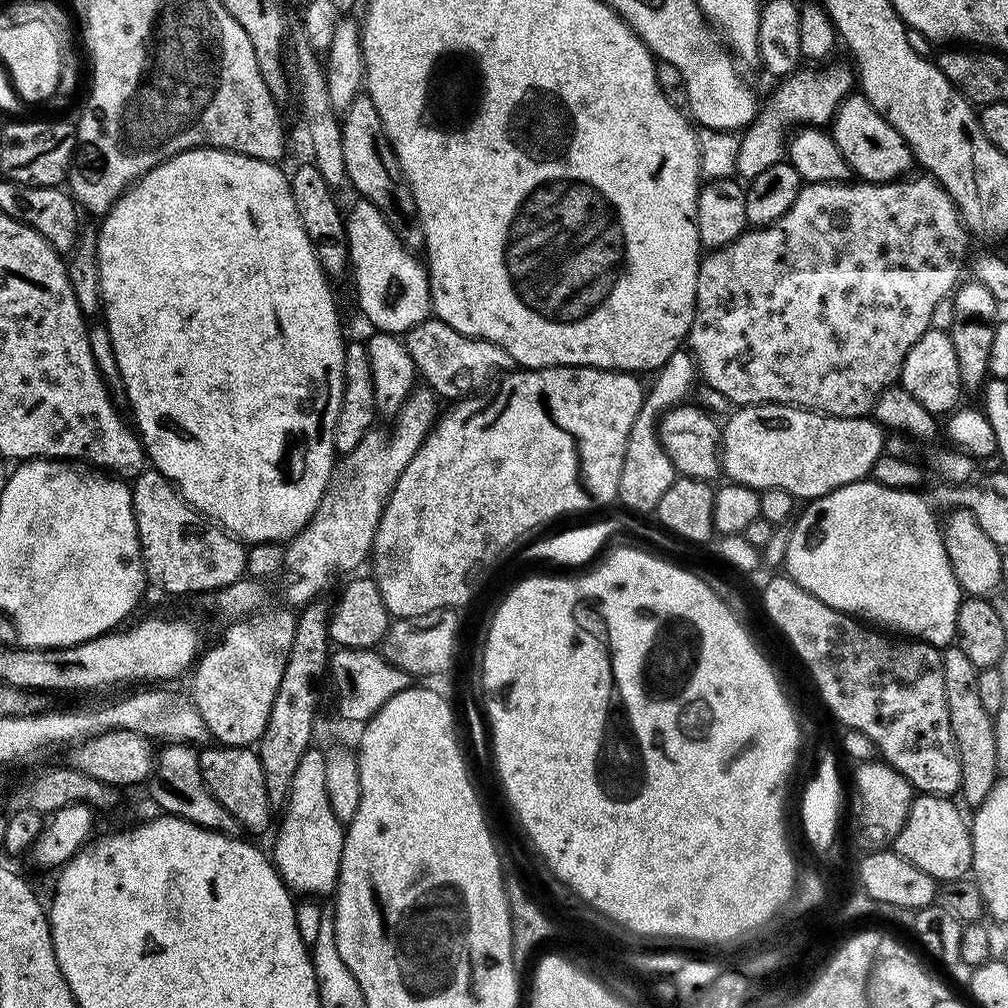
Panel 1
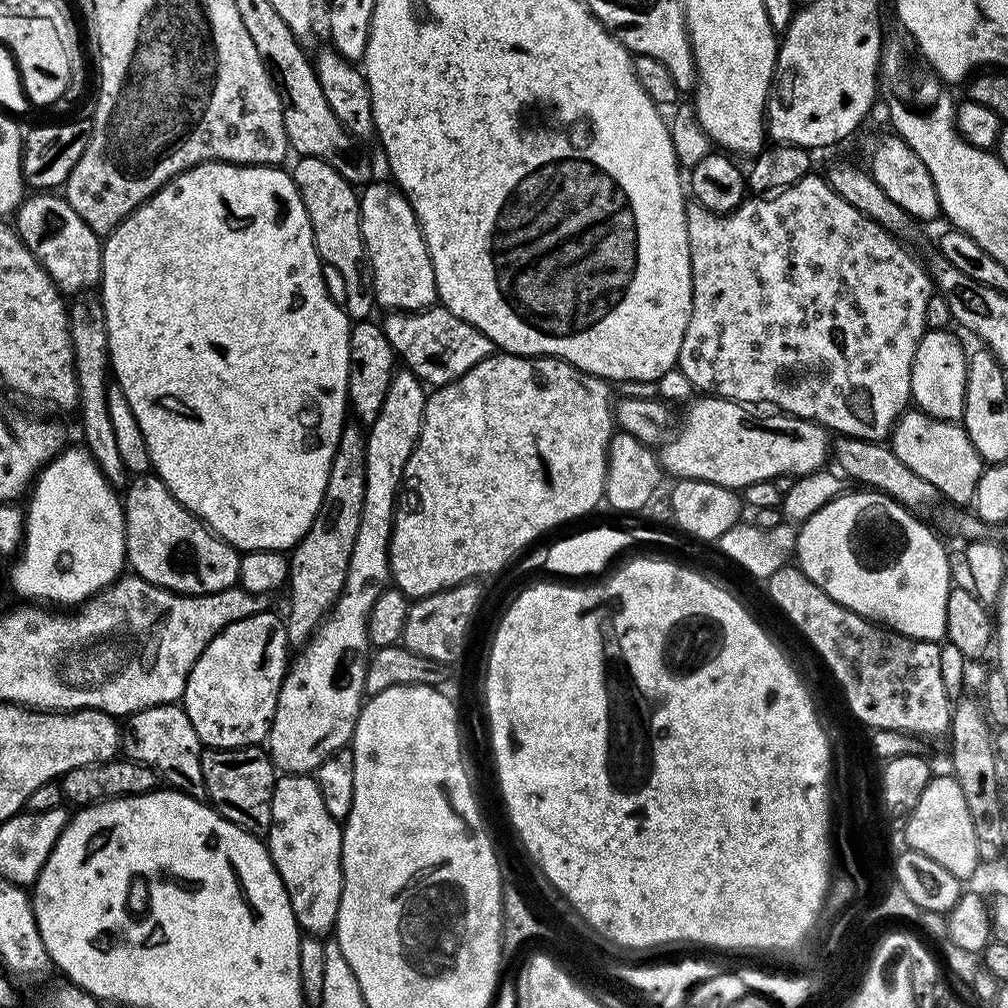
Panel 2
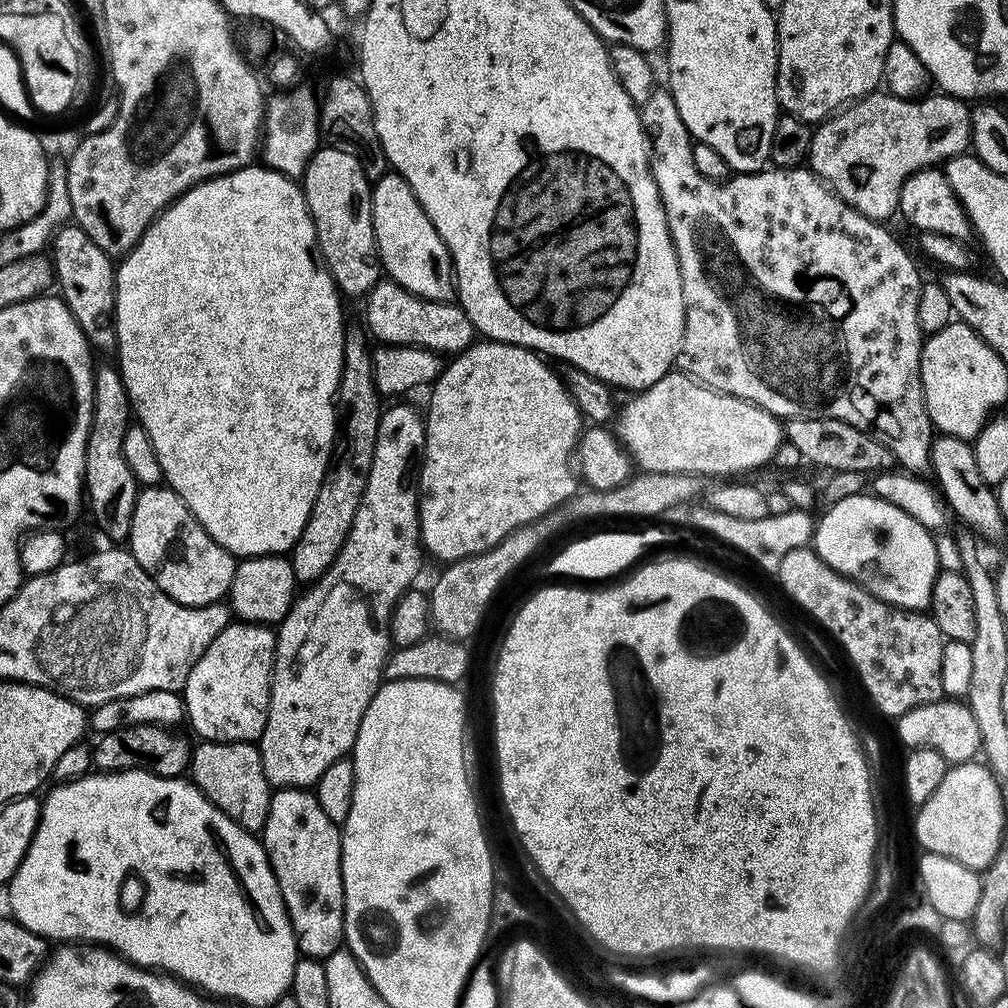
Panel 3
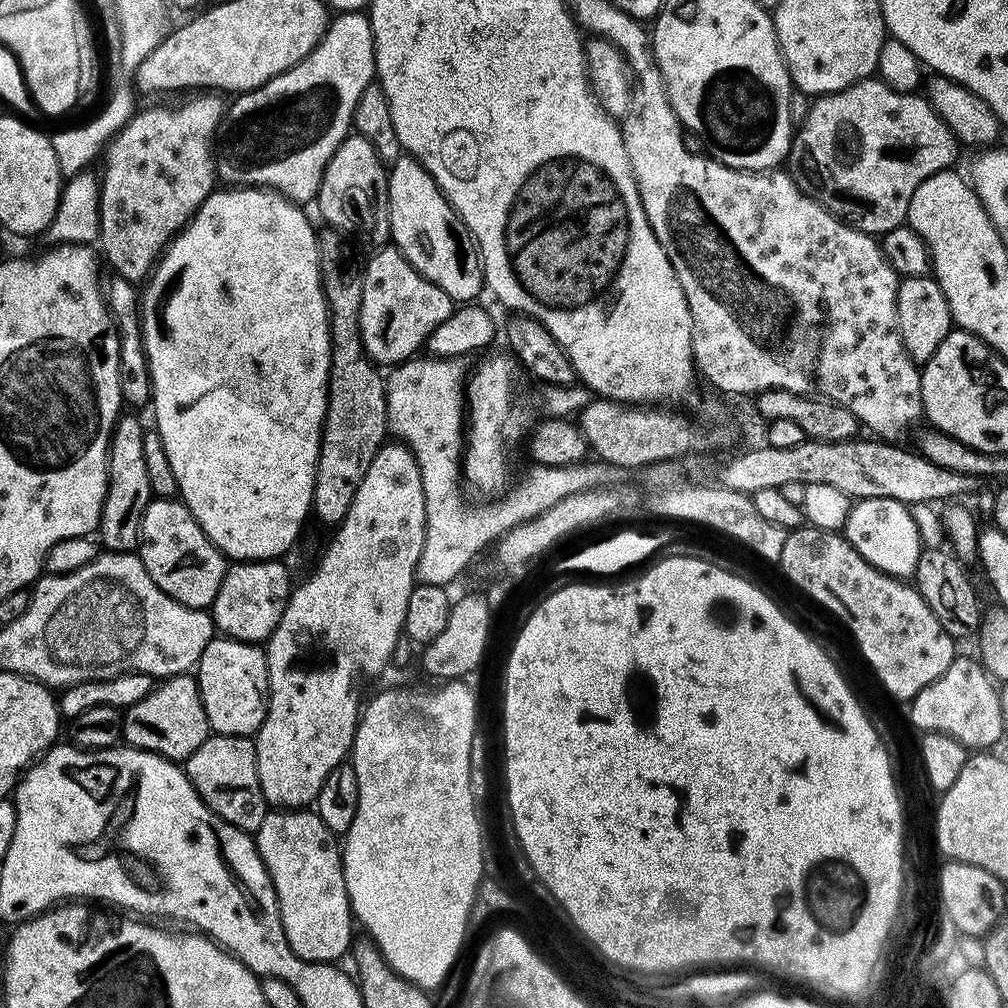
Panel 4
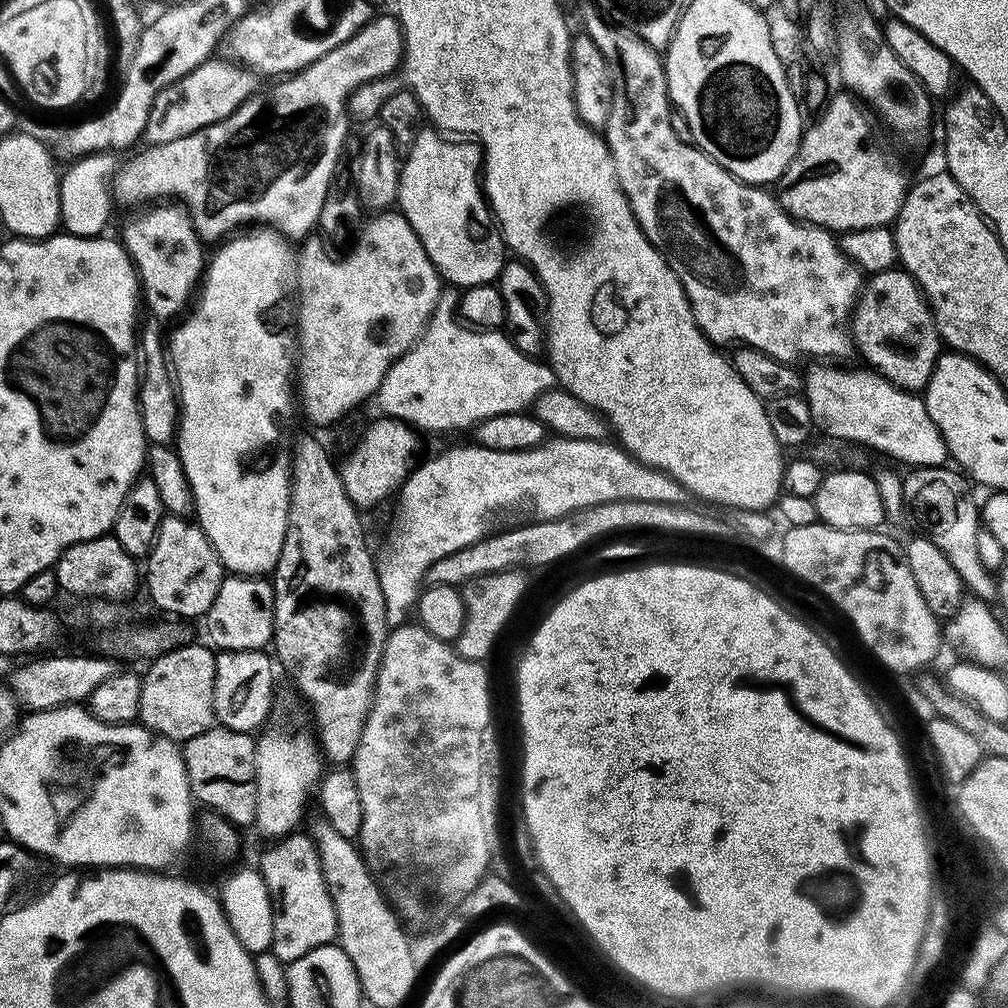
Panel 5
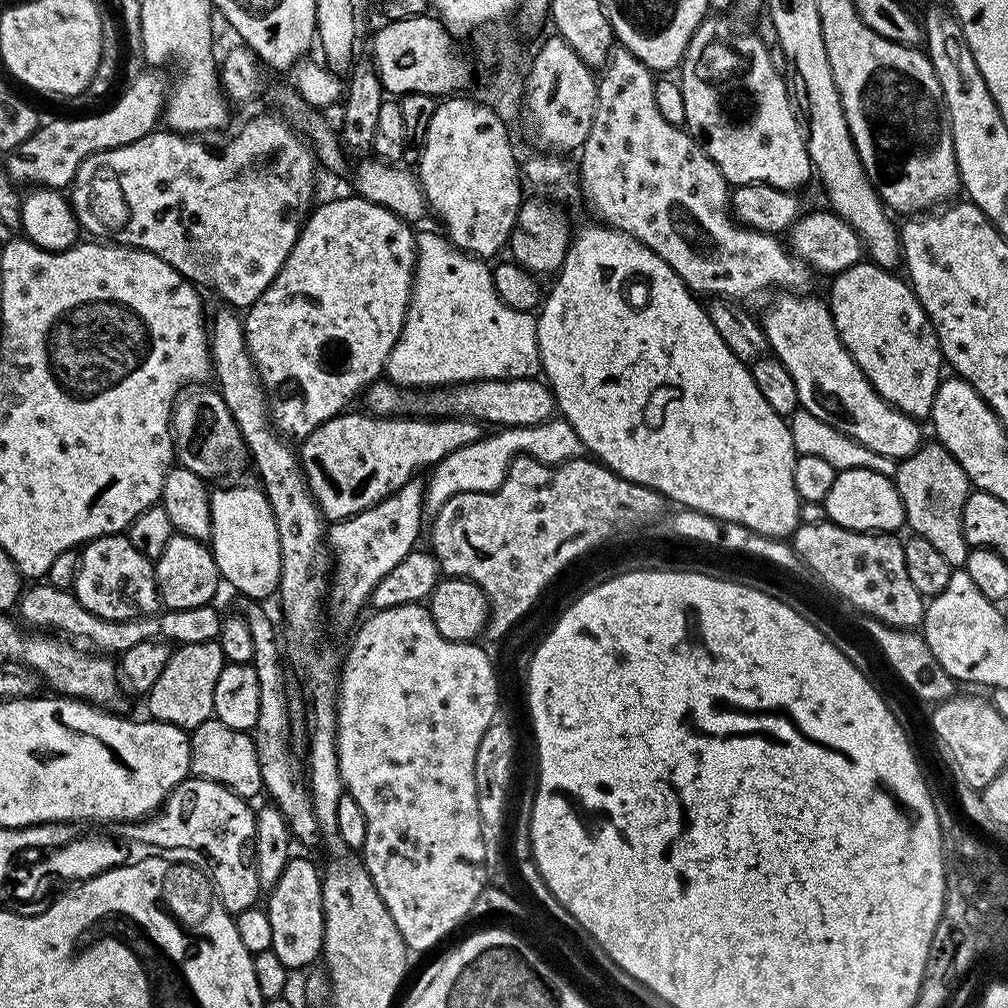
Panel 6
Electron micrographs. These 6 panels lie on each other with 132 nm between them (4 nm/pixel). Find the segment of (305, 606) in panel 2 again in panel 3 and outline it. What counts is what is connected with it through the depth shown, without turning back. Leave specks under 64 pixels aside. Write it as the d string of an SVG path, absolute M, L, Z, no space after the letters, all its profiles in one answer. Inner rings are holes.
M348 326L344 330L344 361L335 398L338 409L338 455L324 476L318 498L314 498L310 518L306 518L306 526L302 526L302 534L290 553L294 574L304 586L319 580L334 558L338 558L350 534L354 514L358 514L358 506L366 490L366 478L370 474L370 462L374 462L382 397L374 382L372 348L368 344L370 336L363 327L360 328Z

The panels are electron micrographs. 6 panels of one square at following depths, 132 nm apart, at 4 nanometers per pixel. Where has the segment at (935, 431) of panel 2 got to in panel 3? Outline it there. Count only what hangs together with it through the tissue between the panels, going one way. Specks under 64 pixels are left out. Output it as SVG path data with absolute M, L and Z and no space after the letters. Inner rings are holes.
M937 435L932 442L930 453L930 472L936 475L935 483L946 501L947 507L957 512L977 537L1000 540L1004 536L1006 522L998 506L993 485L987 484L978 472L973 445L956 436Z

